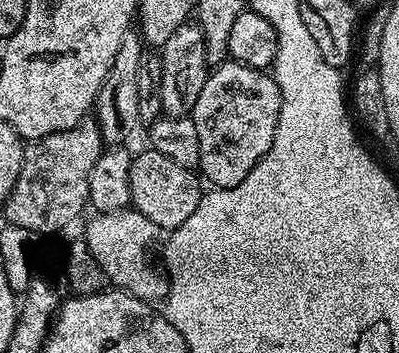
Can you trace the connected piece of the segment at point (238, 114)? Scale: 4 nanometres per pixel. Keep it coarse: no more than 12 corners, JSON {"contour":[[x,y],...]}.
{"contour":[[214,66],[189,114],[198,172],[232,189],[269,151],[270,72]]}

